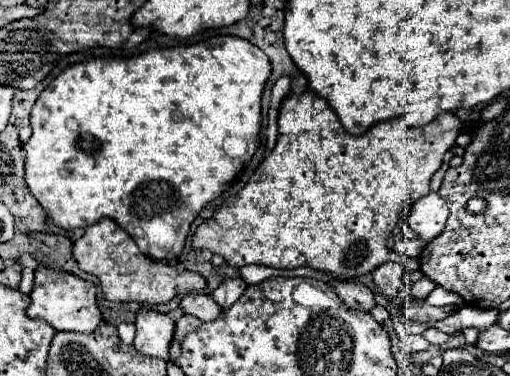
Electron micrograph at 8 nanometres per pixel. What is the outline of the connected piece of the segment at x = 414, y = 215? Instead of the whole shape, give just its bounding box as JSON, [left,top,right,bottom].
[409,193,449,243]

